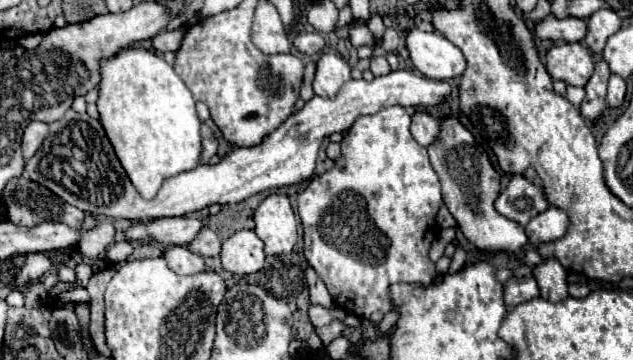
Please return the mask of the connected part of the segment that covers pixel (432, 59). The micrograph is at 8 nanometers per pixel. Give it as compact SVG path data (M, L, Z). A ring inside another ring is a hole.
M413 28L407 34L407 50L413 66L433 80L457 78L467 66L463 52L437 32L421 32Z

